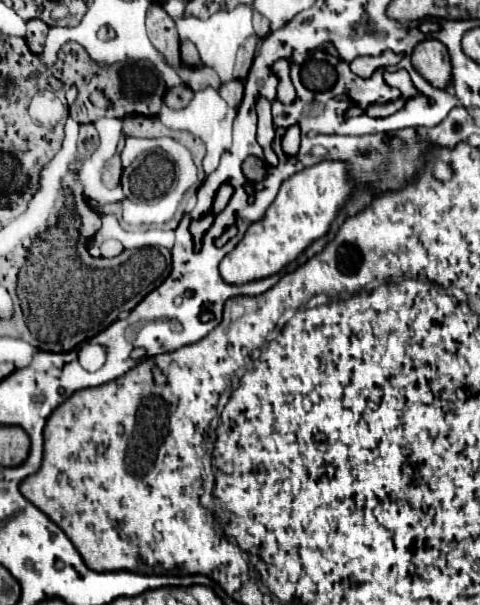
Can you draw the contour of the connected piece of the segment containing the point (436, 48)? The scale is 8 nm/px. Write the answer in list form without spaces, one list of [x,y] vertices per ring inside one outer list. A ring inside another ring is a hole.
[[[426,39],[412,51],[414,69],[436,89],[446,89],[452,83],[452,61],[448,49],[436,39]]]

